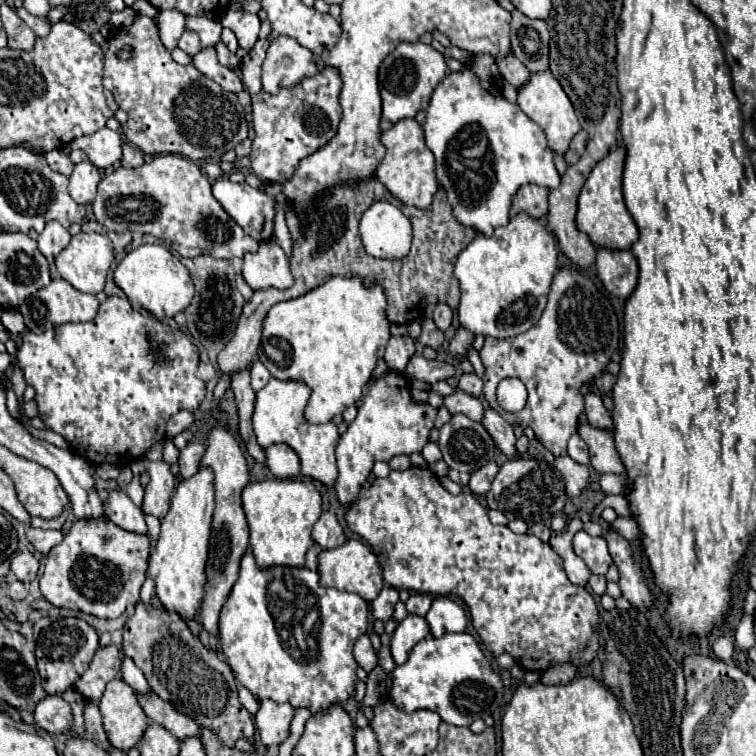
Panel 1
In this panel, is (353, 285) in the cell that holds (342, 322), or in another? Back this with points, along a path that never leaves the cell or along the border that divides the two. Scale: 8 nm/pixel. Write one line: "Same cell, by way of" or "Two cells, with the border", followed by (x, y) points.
Same cell, by way of (348, 304)

